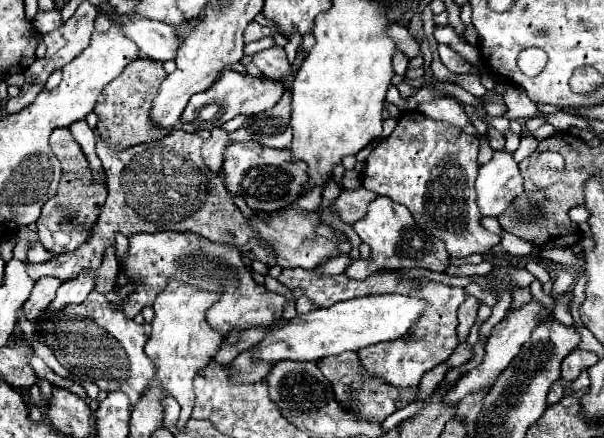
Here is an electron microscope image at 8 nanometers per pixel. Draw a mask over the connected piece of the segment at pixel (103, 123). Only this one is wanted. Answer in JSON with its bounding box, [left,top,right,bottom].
[95,59,167,151]

